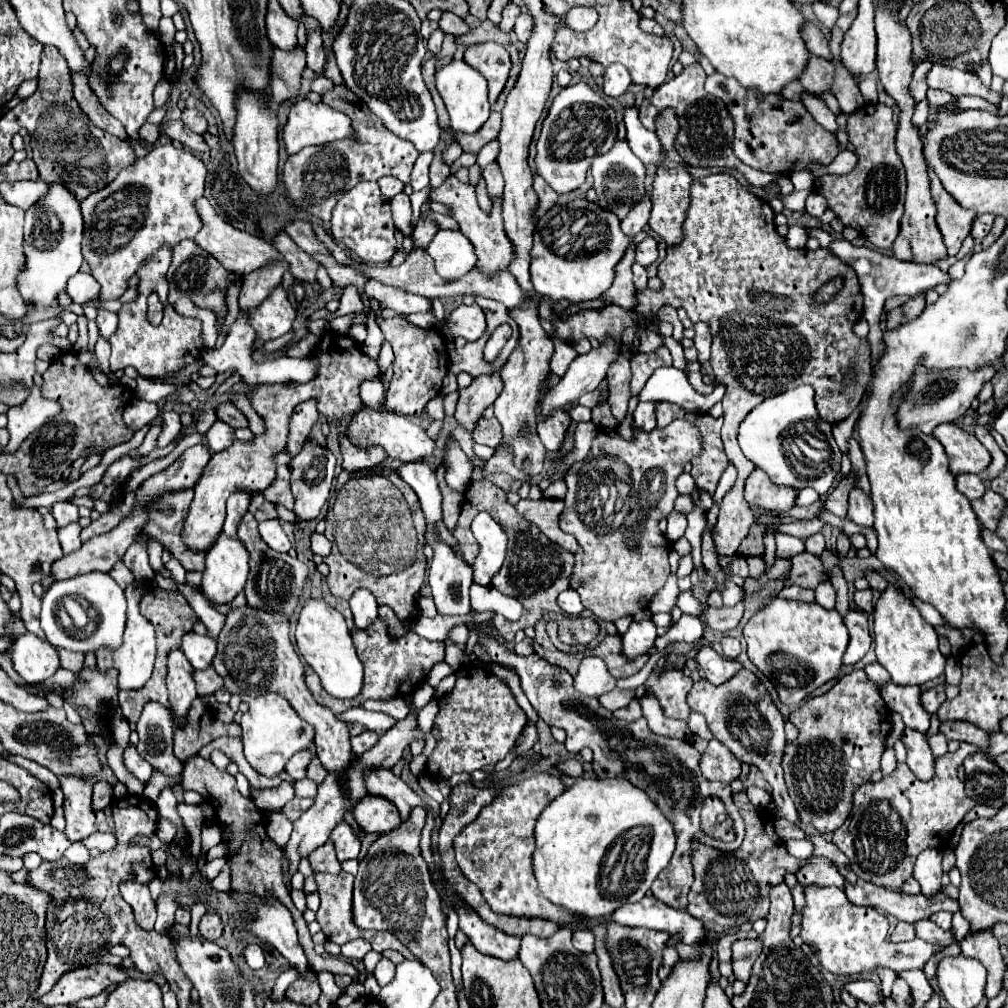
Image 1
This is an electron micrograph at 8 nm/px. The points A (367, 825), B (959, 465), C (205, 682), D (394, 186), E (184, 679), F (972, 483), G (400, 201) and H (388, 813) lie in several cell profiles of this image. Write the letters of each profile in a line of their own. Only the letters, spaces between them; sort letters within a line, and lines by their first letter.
A H
B
C
D
E
F
G

